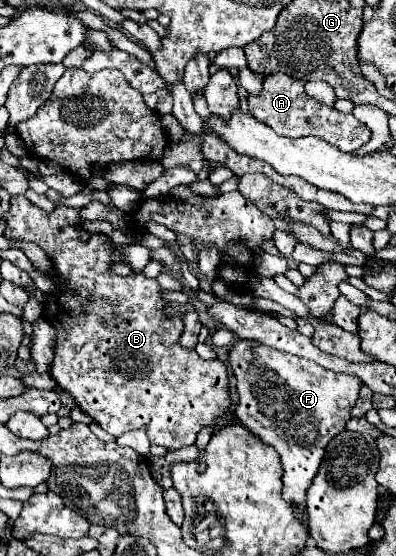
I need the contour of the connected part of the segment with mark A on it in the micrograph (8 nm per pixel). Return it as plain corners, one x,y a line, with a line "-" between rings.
280,72
264,76
262,90
258,94
248,94
248,110
260,122
272,126
276,134
312,134
330,142
342,152
354,152
372,138
368,126
358,122
352,114
342,114
332,106
320,104
318,100
306,94
304,82
292,76
288,78
288,74
280,74

